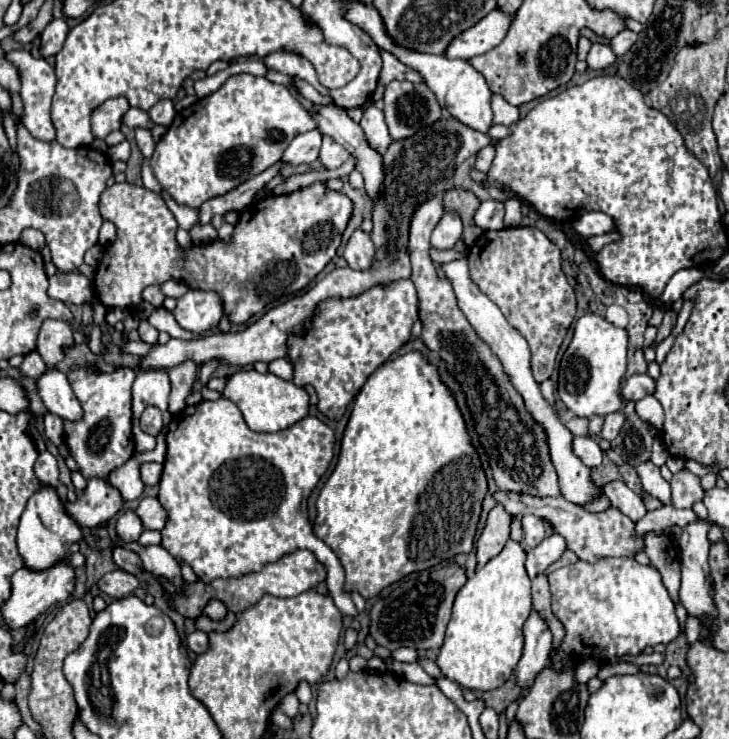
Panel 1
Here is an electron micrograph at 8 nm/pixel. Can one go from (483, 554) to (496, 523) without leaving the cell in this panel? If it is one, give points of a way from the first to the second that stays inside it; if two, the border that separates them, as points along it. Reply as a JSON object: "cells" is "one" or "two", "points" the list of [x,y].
{"cells":"one","points":[[492,539]]}

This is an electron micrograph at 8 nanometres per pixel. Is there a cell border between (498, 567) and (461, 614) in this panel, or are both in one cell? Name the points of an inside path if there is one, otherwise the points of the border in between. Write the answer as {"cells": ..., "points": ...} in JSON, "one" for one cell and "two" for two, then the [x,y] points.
{"cells":"one","points":[[484,591]]}

